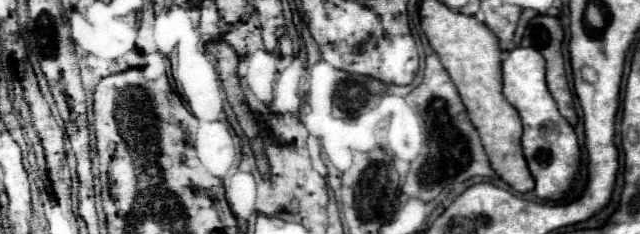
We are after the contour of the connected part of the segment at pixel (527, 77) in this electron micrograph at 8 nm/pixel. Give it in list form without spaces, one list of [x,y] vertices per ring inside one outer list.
[[[516,47],[508,51],[502,61],[502,93],[516,107],[522,119],[522,151],[536,183],[534,193],[540,199],[560,199],[568,193],[570,183],[578,173],[580,149],[572,125],[558,113],[558,107],[550,97],[544,67],[546,61],[534,47]]]

